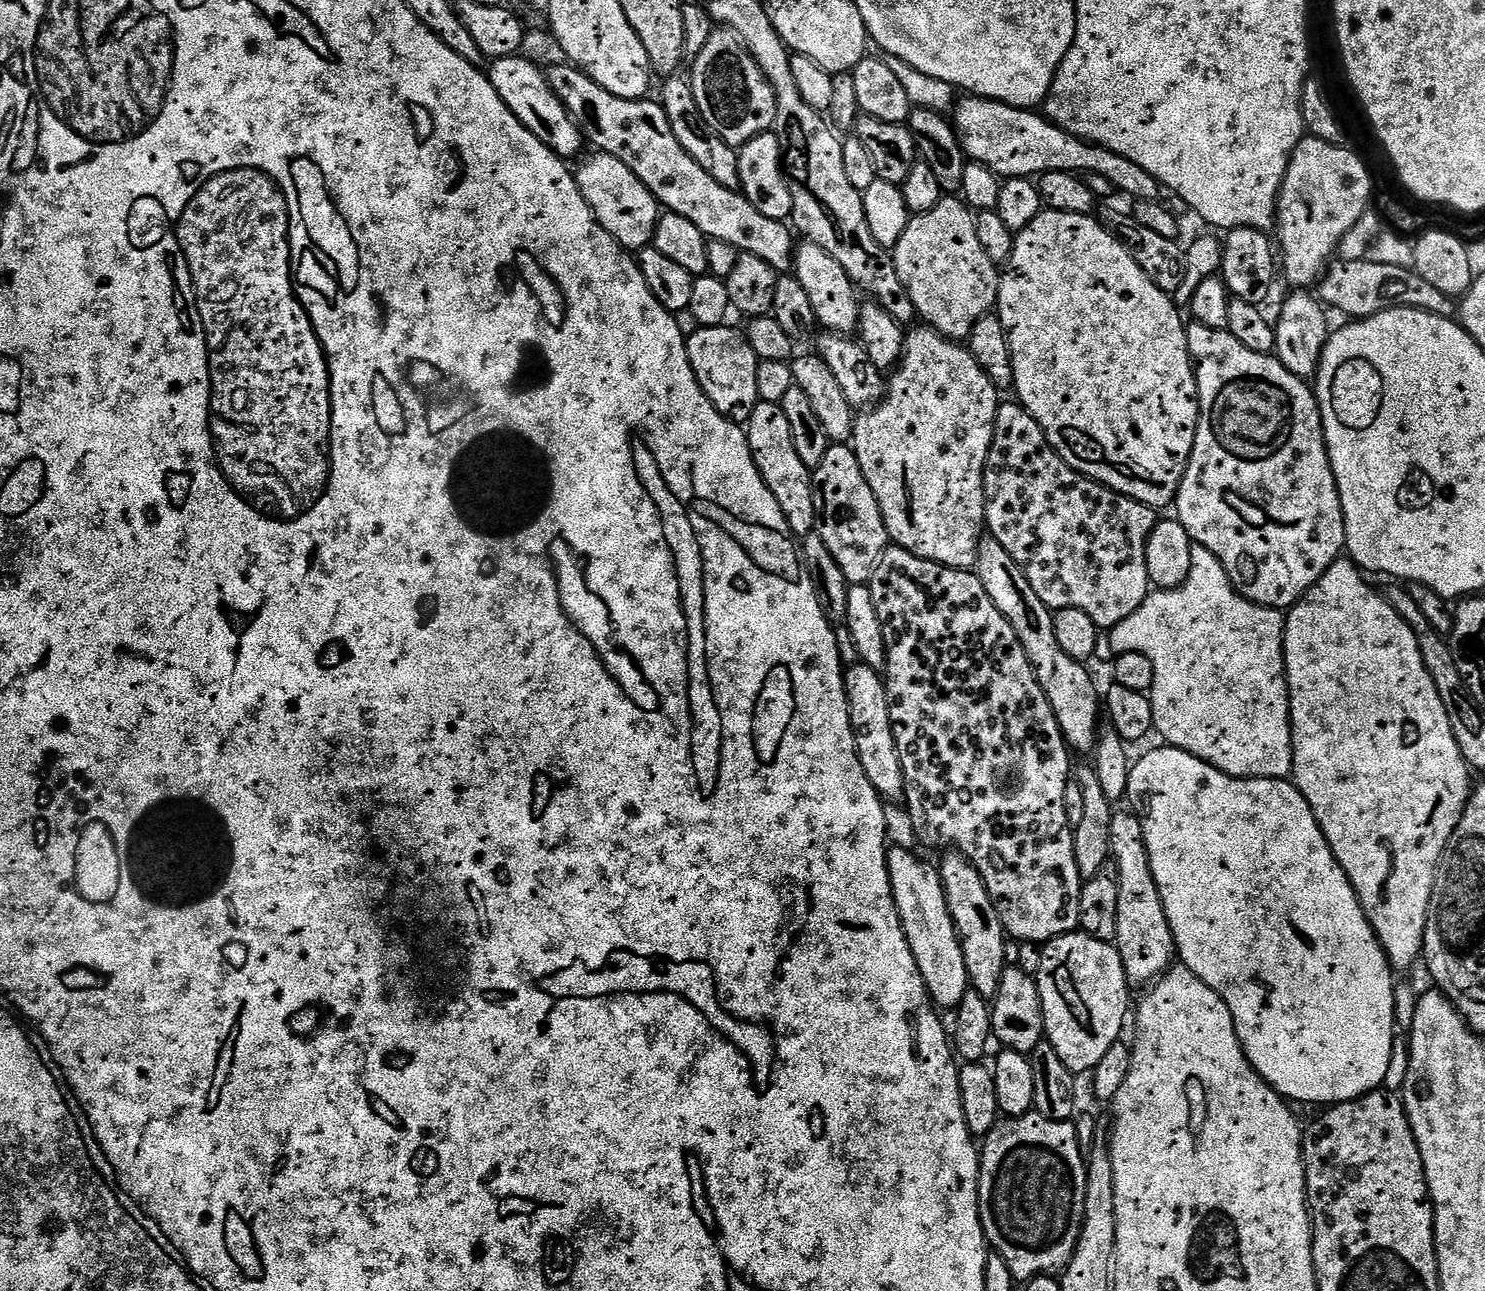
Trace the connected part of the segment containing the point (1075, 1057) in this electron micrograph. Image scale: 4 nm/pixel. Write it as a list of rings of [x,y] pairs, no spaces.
[[[1079,930],[1047,941],[1042,951],[1044,953],[1040,956],[1040,969],[1035,969],[1034,975],[1042,998],[1047,1043],[1052,1044],[1054,1050],[1058,1050],[1058,1058],[1062,1058],[1062,1062],[1073,1074],[1091,1073],[1092,1069],[1098,1066],[1098,1062],[1102,1062],[1106,1050],[1110,1050],[1110,1046],[1114,1046],[1121,1039],[1120,1031],[1124,1028],[1124,1019],[1127,1016],[1129,1019],[1130,1016],[1130,985],[1124,973],[1122,958],[1115,943],[1099,940]]]

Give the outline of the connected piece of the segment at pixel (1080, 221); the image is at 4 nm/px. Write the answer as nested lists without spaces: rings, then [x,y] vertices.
[[[1042,210],[1030,226],[1015,233],[1016,241],[1012,257],[1008,259],[1000,278],[1000,289],[996,295],[996,308],[1000,325],[1008,336],[1008,345],[1014,366],[1014,393],[1020,407],[1042,426],[1050,446],[1076,472],[1089,476],[1107,488],[1113,488],[1124,496],[1134,498],[1146,506],[1163,510],[1176,499],[1182,478],[1188,469],[1190,454],[1194,450],[1194,438],[1200,421],[1200,395],[1196,385],[1196,369],[1188,349],[1188,330],[1181,309],[1176,307],[1173,297],[1163,292],[1134,262],[1121,240],[1115,240],[1095,215],[1062,214]]]

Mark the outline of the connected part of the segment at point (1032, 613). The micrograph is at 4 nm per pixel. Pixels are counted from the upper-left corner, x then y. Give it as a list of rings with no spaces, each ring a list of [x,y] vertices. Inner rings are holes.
[[[1004,556],[1004,564],[977,563],[974,571],[982,582],[986,594],[990,594],[990,602],[1002,610],[1002,614],[1014,626],[1014,634],[1022,642],[1026,650],[1026,658],[1030,658],[1034,674],[1054,710],[1054,718],[1058,718],[1058,726],[1073,753],[1091,753],[1096,747],[1098,729],[1102,724],[1102,696],[1096,693],[1096,684],[1081,661],[1070,658],[1062,646],[1058,646],[1058,638],[1054,638],[1053,609],[1047,608],[1034,594],[1030,582],[1026,582],[1026,574],[1014,562],[1014,558]]]

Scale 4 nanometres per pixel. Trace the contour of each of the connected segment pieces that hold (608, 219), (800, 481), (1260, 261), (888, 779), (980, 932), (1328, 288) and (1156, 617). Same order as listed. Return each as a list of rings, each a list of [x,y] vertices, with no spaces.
[[[597,151],[579,169],[575,169],[576,185],[580,188],[582,198],[596,215],[596,220],[626,250],[647,248],[656,233],[656,224],[662,215],[662,205],[656,195],[641,182],[626,166],[610,154]]]
[[[779,403],[757,404],[754,414],[750,414],[746,431],[754,466],[758,466],[758,474],[762,474],[770,494],[774,494],[774,502],[778,502],[793,537],[803,538],[810,535],[816,526],[816,511],[812,497],[812,472],[806,466],[806,462],[798,458],[798,450],[794,450],[794,437],[790,434],[790,422],[786,422],[786,414],[782,414]]]
[[[1234,228],[1227,233],[1228,238],[1223,243],[1221,277],[1232,293],[1228,293],[1226,285],[1220,281],[1221,277],[1215,275],[1206,278],[1194,291],[1190,305],[1191,319],[1202,326],[1210,326],[1217,330],[1227,329],[1230,318],[1230,294],[1238,300],[1250,302],[1251,305],[1266,303],[1274,282],[1274,272],[1278,266],[1274,264],[1276,252],[1267,238],[1265,231],[1257,228]]]
[[[857,662],[844,673],[844,693],[848,699],[854,746],[862,762],[862,770],[866,778],[870,778],[870,786],[874,786],[881,800],[903,805],[904,779],[898,758],[898,746],[894,742],[894,730],[890,726],[890,706],[886,698],[883,675],[877,669]]]
[[[948,854],[938,871],[942,878],[942,886],[946,894],[946,902],[950,906],[952,921],[962,946],[962,958],[966,958],[966,974],[971,991],[982,994],[986,998],[996,995],[998,982],[1005,970],[1002,958],[1006,933],[998,918],[998,910],[994,910],[994,902],[978,874],[978,870],[965,856]]]
[[[1366,258],[1331,263],[1319,285],[1318,296],[1327,307],[1336,308],[1352,320],[1368,319],[1394,308],[1417,308],[1448,319],[1459,317],[1459,303],[1436,290],[1415,269],[1374,263]]]
[[[1200,544],[1192,546],[1192,565],[1186,582],[1177,588],[1149,591],[1147,598],[1126,618],[1117,628],[1111,629],[1108,644],[1113,648],[1113,653],[1137,652],[1146,654],[1154,666],[1154,682],[1150,699],[1154,710],[1154,722],[1152,727],[1155,735],[1161,736],[1163,743],[1169,748],[1186,750],[1186,754],[1194,754],[1194,758],[1202,758],[1210,766],[1222,770],[1227,776],[1233,776],[1239,780],[1250,778],[1274,778],[1275,780],[1287,780],[1292,774],[1292,723],[1290,722],[1290,698],[1288,697],[1288,679],[1284,673],[1284,622],[1286,616],[1279,608],[1267,608],[1261,604],[1255,604],[1236,591],[1236,587],[1230,582],[1222,562],[1210,554]]]

